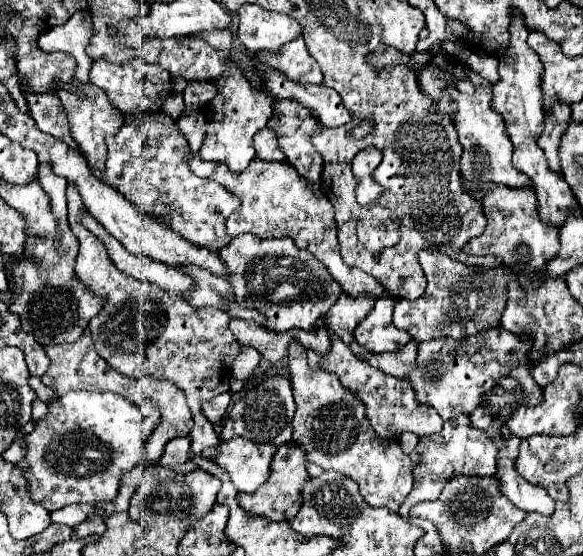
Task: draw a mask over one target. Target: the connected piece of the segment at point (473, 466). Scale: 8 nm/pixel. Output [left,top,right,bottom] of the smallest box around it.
[398,414,496,520]

